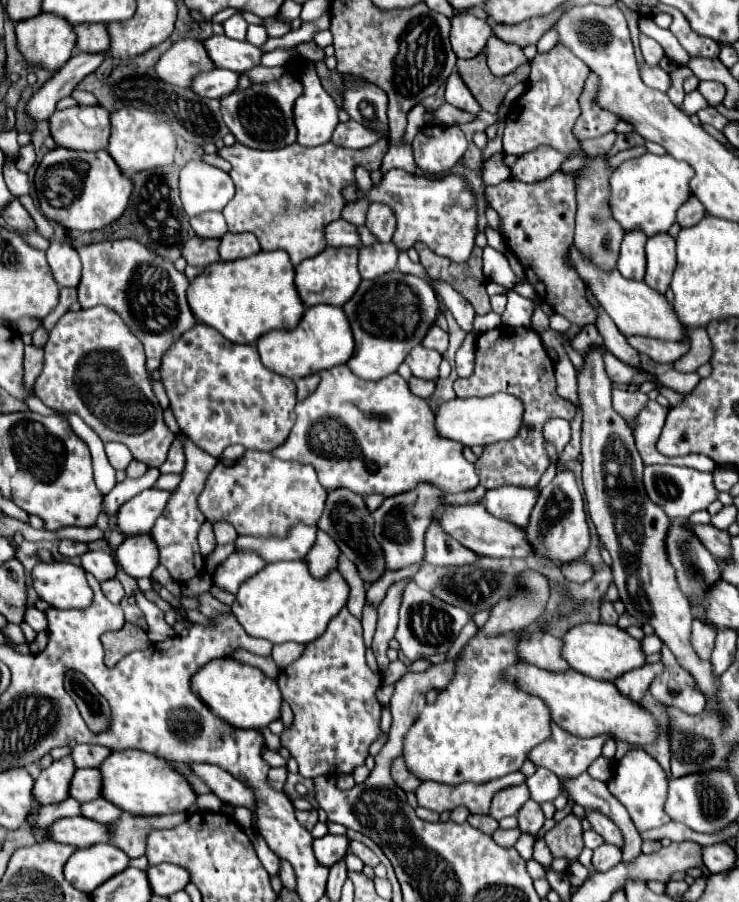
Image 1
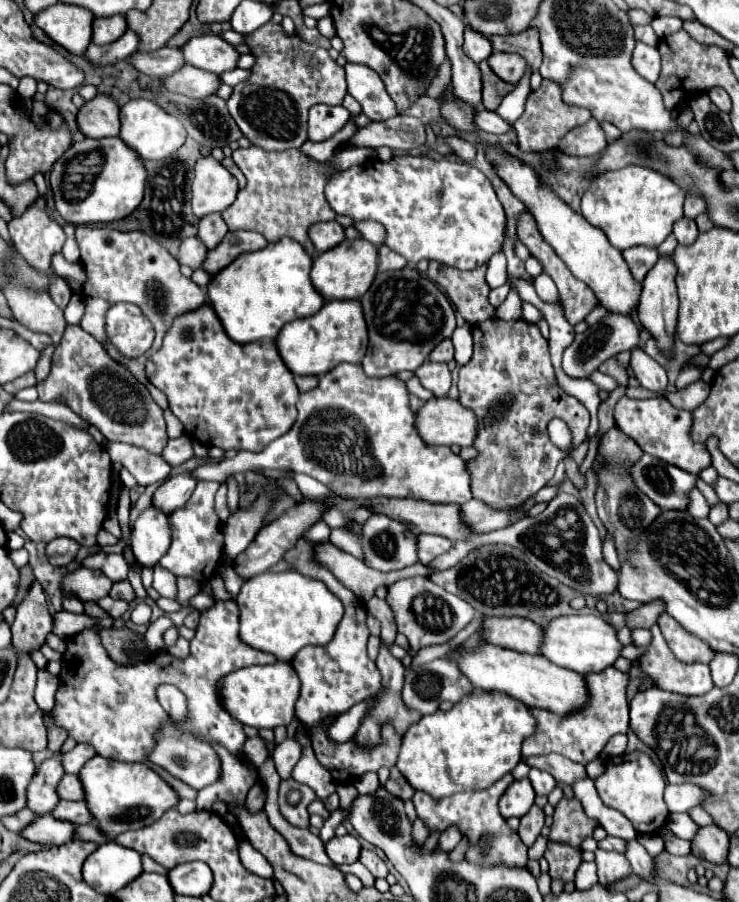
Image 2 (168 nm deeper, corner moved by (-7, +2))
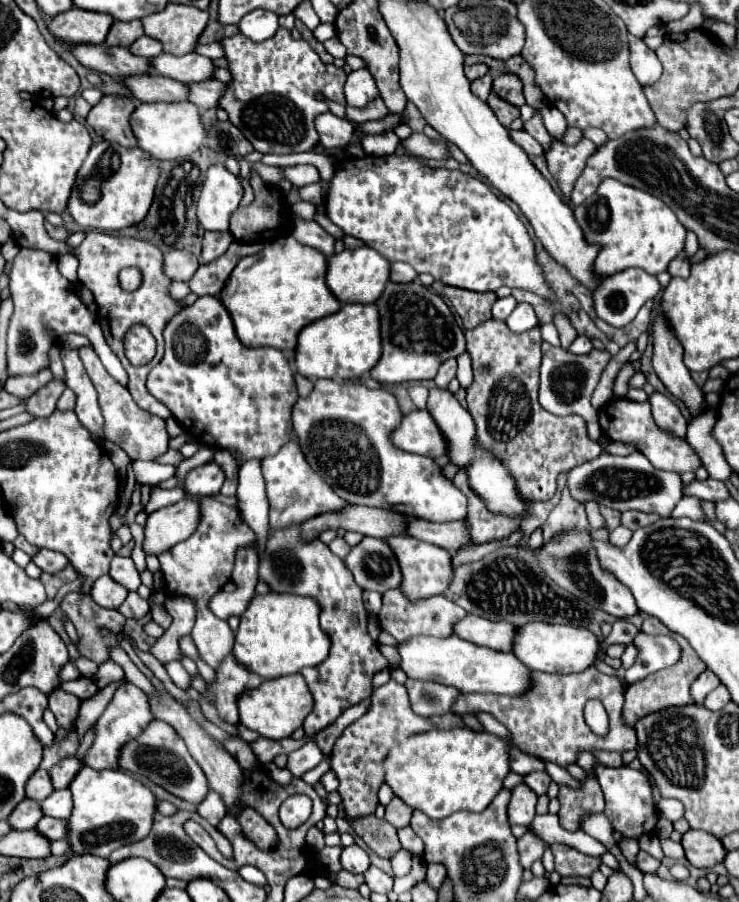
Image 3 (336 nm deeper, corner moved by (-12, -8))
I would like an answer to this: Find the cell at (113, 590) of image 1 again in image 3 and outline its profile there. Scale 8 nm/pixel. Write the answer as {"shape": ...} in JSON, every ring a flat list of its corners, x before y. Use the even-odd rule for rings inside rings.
{"shape":[[134,591,134,593,128,593,126,601,118,607,118,611,120,611,124,617,130,617,130,619,142,619,142,617,150,611,150,605,148,605,148,601,144,601,144,599]]}

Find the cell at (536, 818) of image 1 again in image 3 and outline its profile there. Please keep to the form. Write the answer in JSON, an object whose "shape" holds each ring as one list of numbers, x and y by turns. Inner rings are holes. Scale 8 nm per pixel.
{"shape":[[526,831,520,839,518,839,518,851,520,851,520,865,524,869,530,869,530,865,542,857,546,849,546,843,532,831]]}

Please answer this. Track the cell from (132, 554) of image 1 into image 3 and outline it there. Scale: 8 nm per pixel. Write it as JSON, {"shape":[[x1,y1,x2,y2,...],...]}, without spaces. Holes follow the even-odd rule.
{"shape":[[184,499,148,515,142,549,148,555,162,555,176,543,188,539,200,521,198,501]]}

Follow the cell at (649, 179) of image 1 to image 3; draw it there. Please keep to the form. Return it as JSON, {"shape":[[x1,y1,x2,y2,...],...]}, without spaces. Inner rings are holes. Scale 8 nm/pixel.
{"shape":[[604,179,598,187,598,191,588,197,584,201,584,205,580,207,574,207,574,215,576,215,576,221,578,225,582,227,586,239,590,243,600,243,602,245,602,251,600,255,596,257,596,273,602,275,602,277,608,277,608,275,614,275,618,271,624,271,628,267,640,267,644,271,648,271,650,275,658,275,662,271,666,271,668,263,684,249,684,239,686,239,686,229,682,227,682,223,678,221,676,213,672,209,666,207,666,203,642,189,636,189,636,187,630,187,630,185,624,185,616,179]]}

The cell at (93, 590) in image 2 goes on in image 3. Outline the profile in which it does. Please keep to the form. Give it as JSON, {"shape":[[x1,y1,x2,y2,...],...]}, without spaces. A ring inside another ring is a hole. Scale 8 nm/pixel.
{"shape":[[102,575,98,577,92,587,90,587,90,597,106,609,118,609,120,603,126,599,128,591,124,587,120,587,116,581,112,581,110,575]]}

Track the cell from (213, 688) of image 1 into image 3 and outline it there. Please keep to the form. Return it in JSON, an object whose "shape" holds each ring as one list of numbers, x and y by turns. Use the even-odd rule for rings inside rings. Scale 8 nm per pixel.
{"shape":[[300,673,284,675,284,679,270,679,256,689,244,691,238,697,238,711,240,711,240,723,244,727,268,739,284,739,290,737,292,731,298,729,304,717,312,711,312,695]]}

